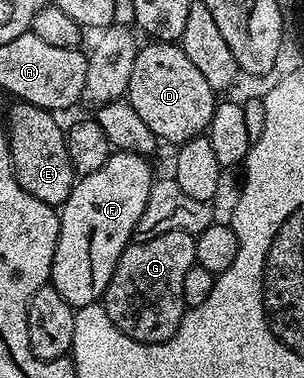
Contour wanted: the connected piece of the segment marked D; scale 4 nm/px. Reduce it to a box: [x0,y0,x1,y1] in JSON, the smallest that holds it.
[127,41,215,145]

